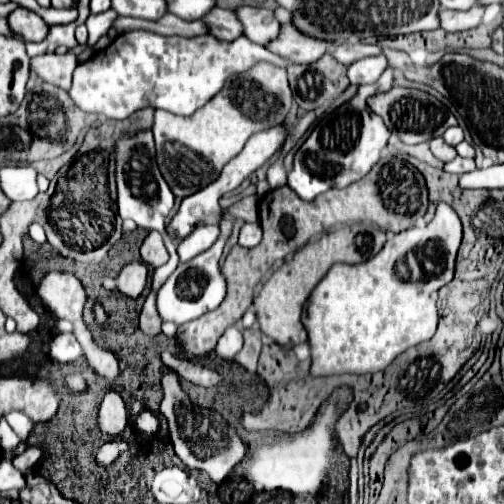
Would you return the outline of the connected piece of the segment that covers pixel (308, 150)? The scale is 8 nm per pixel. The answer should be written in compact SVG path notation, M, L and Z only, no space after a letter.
M375 86L359 88L359 94L349 102L341 104L331 112L331 116L319 118L321 124L313 128L309 138L295 152L293 168L287 172L287 186L299 194L303 200L313 200L315 196L327 192L329 188L345 188L361 180L371 166L381 158L391 132L379 116L367 106L367 96L375 94Z

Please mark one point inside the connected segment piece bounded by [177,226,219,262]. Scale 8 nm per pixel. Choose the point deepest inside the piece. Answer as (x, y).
(201, 238)

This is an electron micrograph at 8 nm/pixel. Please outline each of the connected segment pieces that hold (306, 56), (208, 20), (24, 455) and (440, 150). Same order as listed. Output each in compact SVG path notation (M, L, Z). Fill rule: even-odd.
M279 10L277 16L283 28L283 36L279 36L279 40L271 40L271 44L265 44L265 48L283 56L285 60L291 60L293 64L311 64L313 60L319 60L327 52L329 42L301 34L291 24L291 14L287 10Z
M219 6L211 8L211 12L203 16L203 24L207 26L207 32L217 40L235 40L243 32L237 16L231 10L223 10Z
M25 446L25 450L15 458L15 466L21 470L21 472L31 472L31 468L37 464L37 460L41 458L43 450L39 446Z
M433 138L433 140L431 140L431 152L433 152L439 160L443 160L443 162L449 162L449 160L453 160L453 158L457 156L455 148L449 146L449 144L445 144L443 138Z

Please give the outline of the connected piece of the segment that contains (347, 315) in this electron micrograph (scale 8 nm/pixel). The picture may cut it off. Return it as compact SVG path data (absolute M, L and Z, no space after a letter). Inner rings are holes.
M441 202L435 218L425 228L409 228L395 234L371 260L353 266L333 264L313 288L303 310L303 326L311 346L311 376L381 372L407 348L431 340L439 318L435 306L437 294L431 292L437 292L451 280L451 256L457 256L461 238L459 216L451 206ZM405 254L415 254L417 272L409 270Z

